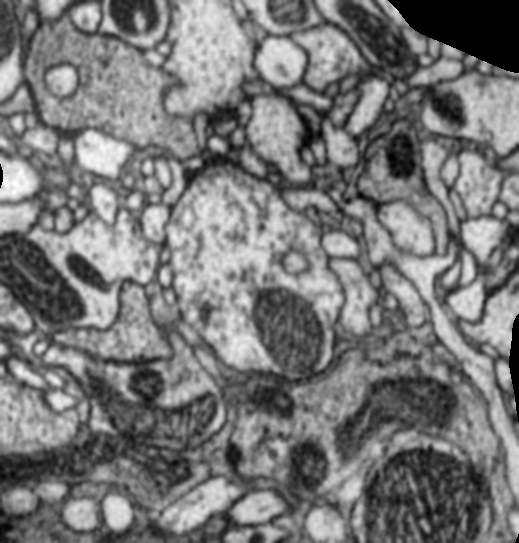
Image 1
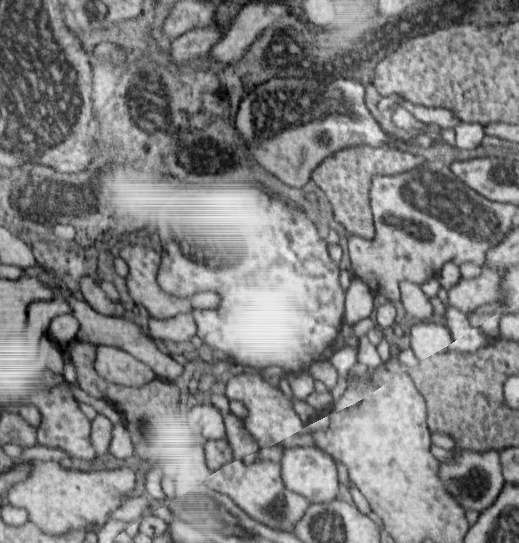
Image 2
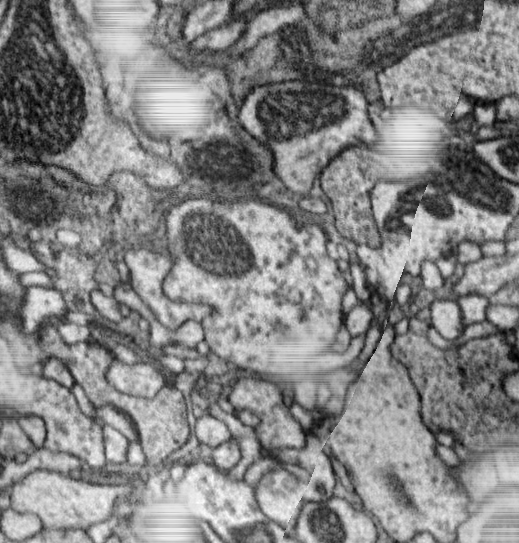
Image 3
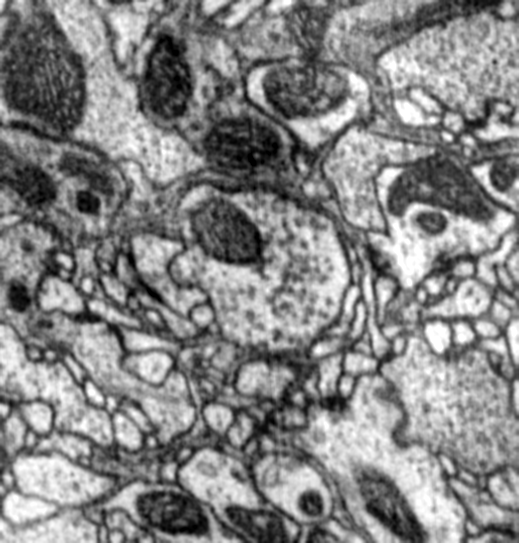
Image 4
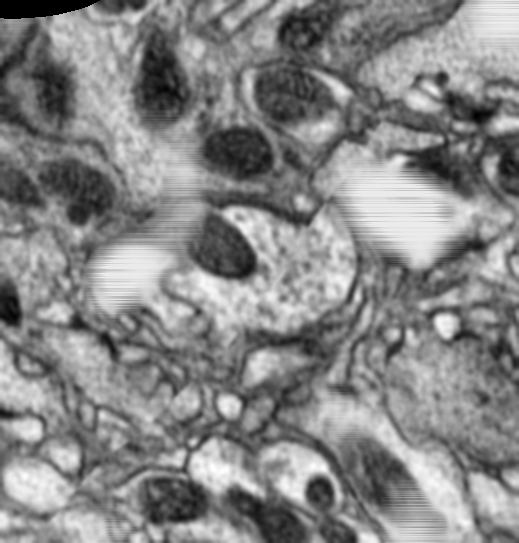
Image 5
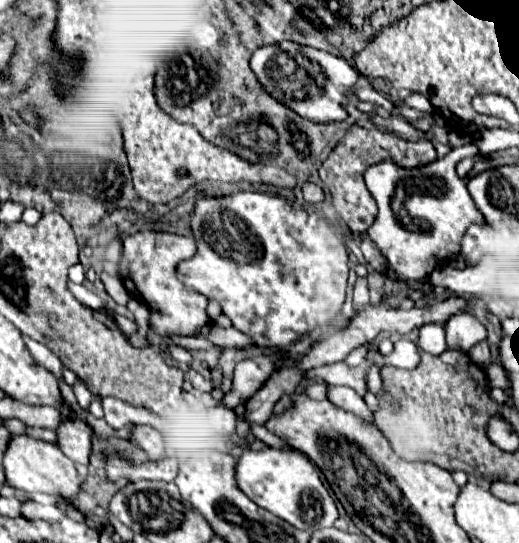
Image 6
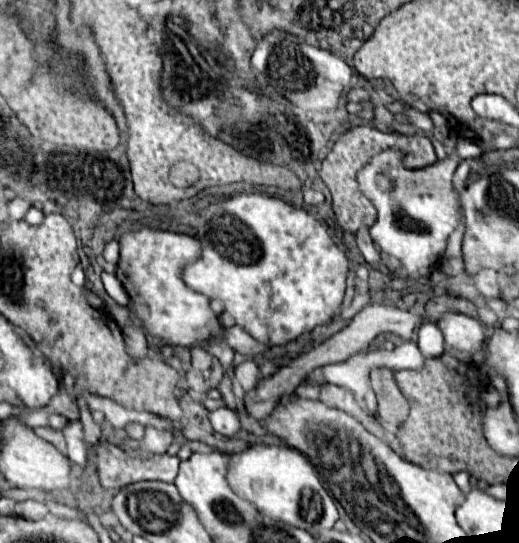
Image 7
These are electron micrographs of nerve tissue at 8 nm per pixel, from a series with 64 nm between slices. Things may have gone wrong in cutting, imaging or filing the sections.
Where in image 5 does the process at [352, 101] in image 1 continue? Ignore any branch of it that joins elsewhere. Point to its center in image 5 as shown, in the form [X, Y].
[260, 411]

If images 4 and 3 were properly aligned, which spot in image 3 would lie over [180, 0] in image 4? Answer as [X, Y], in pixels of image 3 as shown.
[173, 16]

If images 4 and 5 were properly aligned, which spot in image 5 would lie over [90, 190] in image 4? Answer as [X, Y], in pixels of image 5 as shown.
[80, 202]

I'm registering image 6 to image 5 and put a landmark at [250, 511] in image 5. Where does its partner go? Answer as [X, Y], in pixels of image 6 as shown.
[240, 523]

